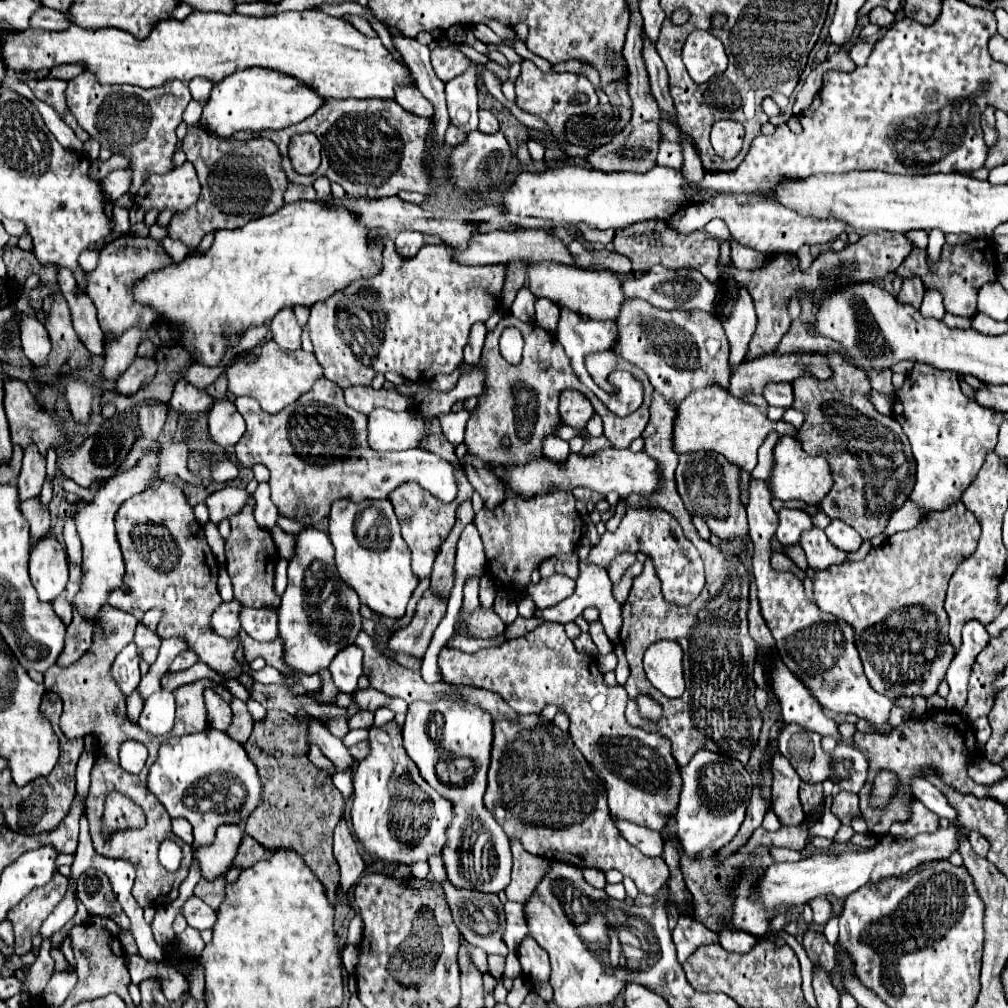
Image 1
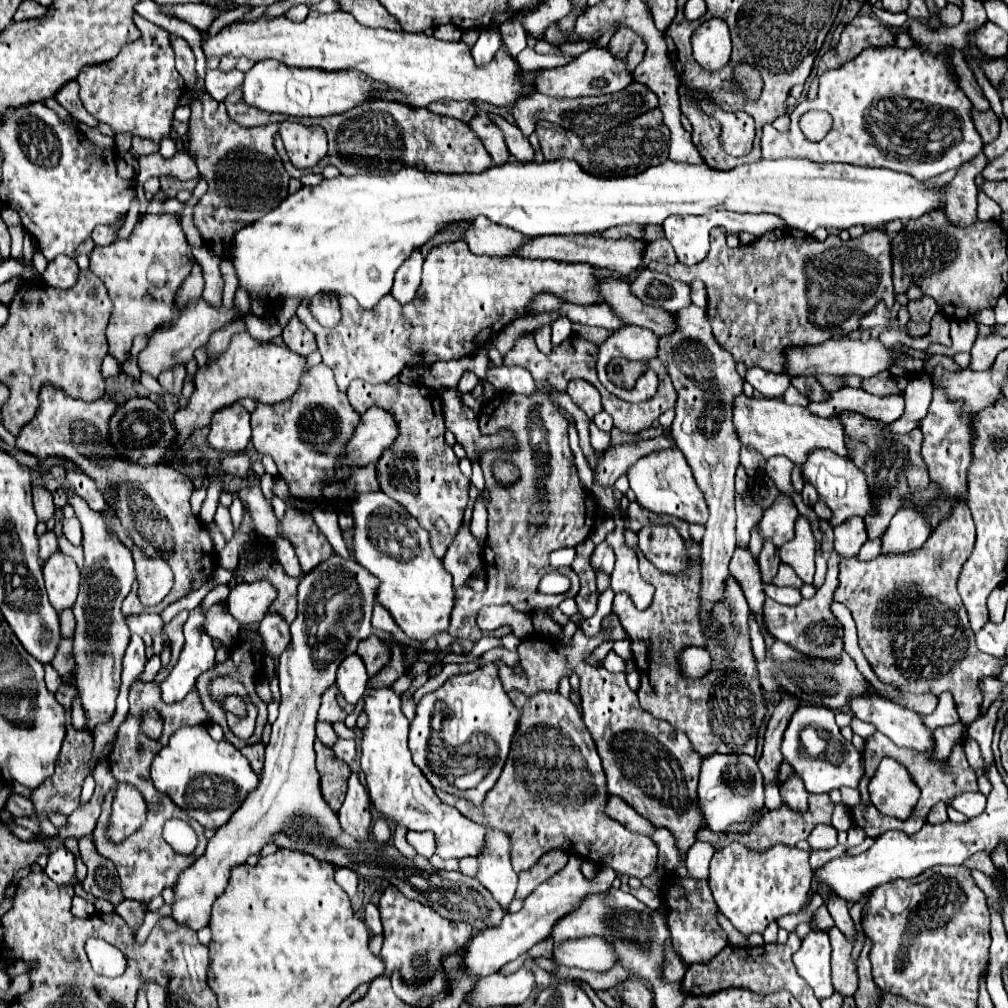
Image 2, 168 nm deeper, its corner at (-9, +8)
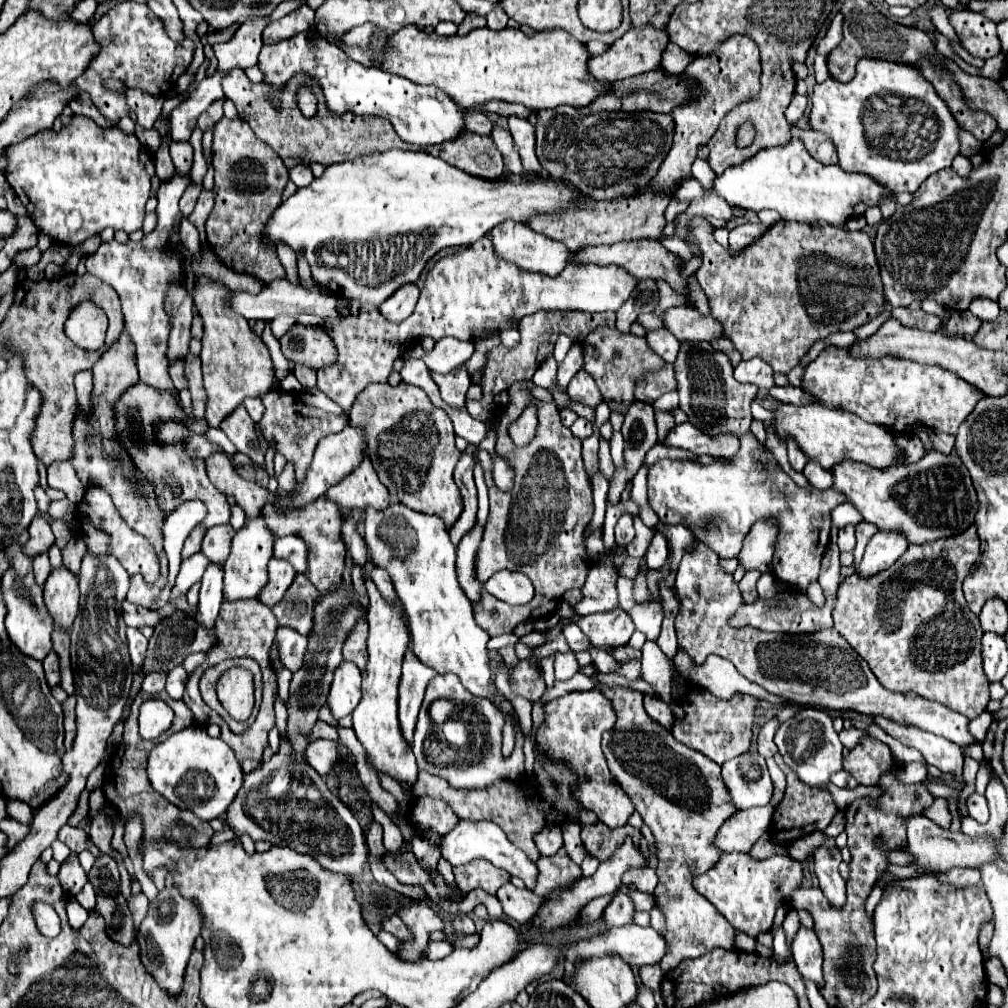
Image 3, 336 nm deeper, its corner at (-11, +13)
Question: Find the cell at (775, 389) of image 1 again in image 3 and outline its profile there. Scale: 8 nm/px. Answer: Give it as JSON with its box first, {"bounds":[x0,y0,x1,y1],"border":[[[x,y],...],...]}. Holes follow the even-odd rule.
{"bounds":[734,359,774,391],"border":[[[750,359],[750,361],[742,361],[734,369],[734,379],[740,383],[752,383],[752,385],[768,391],[770,387],[774,387],[772,373],[774,373],[772,367],[768,363],[764,363],[762,359]]]}

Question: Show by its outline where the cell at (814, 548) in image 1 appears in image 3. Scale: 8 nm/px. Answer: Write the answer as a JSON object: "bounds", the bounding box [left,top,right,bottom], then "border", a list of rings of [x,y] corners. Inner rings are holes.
{"bounds":[808,581,826,607],"border":[[[814,581],[810,587],[808,587],[808,599],[810,599],[810,603],[814,605],[814,607],[822,607],[824,603],[826,603],[826,597],[824,597],[824,591],[822,591],[822,587],[818,585],[818,581]]]}

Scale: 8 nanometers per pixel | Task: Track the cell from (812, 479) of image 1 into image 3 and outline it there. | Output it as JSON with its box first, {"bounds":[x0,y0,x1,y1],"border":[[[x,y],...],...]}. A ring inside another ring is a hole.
{"bounds":[834,451,978,545],"border":[[[930,451],[920,461],[890,467],[890,471],[874,471],[864,463],[842,463],[842,467],[834,467],[834,489],[842,491],[868,523],[880,531],[904,533],[908,543],[914,545],[948,539],[966,531],[974,525],[978,513],[976,489],[954,451],[950,455]]]}

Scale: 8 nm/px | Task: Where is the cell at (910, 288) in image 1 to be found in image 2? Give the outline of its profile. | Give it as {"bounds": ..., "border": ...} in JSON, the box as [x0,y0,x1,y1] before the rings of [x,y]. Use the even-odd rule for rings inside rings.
{"bounds":[906,296,938,336],"border":[[[922,296],[920,300],[910,300],[906,304],[910,318],[916,320],[916,328],[912,328],[912,336],[922,336],[924,332],[928,332],[930,328],[930,320],[934,318],[934,314],[938,312],[936,302],[930,296]]]}

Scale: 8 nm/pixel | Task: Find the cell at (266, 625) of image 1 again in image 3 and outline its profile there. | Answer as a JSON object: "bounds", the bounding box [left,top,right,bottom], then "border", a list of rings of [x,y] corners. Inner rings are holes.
{"bounds":[276,627,308,673],"border":[[[280,627],[276,631],[276,643],[278,643],[278,653],[280,653],[284,667],[296,673],[306,663],[308,639],[304,635],[298,635],[298,631],[294,629]]]}

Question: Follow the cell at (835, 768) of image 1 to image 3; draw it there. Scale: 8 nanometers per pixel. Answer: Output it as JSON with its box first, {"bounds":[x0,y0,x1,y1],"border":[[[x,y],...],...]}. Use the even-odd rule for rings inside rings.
{"bounds":[776,709,842,787],"border":[[[804,709],[800,715],[796,715],[796,721],[816,721],[822,727],[822,743],[818,745],[818,749],[806,757],[804,761],[796,761],[792,757],[792,753],[786,753],[786,731],[788,725],[780,725],[778,733],[776,733],[776,745],[780,747],[780,753],[784,755],[784,761],[788,767],[792,767],[798,777],[812,785],[812,787],[820,787],[824,783],[830,781],[830,775],[842,769],[842,743],[832,727],[832,717],[828,715],[828,711],[824,709]]]}

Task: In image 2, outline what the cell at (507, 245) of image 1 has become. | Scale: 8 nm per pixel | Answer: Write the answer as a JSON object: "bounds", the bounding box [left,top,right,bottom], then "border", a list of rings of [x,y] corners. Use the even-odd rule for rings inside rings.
{"bounds":[520,234,644,276],"border":[[[568,234],[568,236],[536,236],[520,246],[522,258],[550,258],[562,262],[586,262],[598,268],[608,268],[618,272],[620,276],[628,276],[632,270],[640,266],[640,258],[644,252],[644,244],[634,238],[622,240],[606,240],[598,234]]]}

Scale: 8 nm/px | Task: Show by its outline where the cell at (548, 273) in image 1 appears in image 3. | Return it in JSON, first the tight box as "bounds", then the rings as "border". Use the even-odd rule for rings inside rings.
{"bounds":[664,305,724,341],"border":[[[692,305],[672,307],[664,315],[664,327],[672,331],[680,341],[706,341],[724,337],[724,327],[712,315],[702,315]]]}

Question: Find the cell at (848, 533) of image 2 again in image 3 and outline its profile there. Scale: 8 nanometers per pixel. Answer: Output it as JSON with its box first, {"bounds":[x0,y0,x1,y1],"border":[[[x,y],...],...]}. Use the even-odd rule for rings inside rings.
{"bounds":[838,525,856,551],"border":[[[848,525],[844,529],[838,531],[838,547],[840,551],[854,551],[856,545],[856,537],[854,537],[854,527]]]}

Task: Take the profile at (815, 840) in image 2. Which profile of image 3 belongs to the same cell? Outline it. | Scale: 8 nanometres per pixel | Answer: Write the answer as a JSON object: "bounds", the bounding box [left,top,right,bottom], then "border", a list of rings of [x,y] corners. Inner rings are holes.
{"bounds":[786,831,835,861],"border":[[[814,831],[814,835],[806,835],[806,839],[798,839],[798,841],[790,843],[786,847],[786,853],[796,861],[804,861],[806,857],[810,857],[810,851],[814,851],[814,847],[820,845],[835,847],[835,838],[824,837],[820,831]]]}

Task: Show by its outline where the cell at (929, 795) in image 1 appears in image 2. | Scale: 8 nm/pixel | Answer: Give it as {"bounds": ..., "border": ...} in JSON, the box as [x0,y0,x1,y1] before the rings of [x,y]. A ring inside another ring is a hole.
{"bounds":[950,792,986,818],"border":[[[964,792],[960,796],[954,796],[950,806],[956,808],[958,812],[966,814],[968,818],[974,818],[974,816],[978,816],[984,810],[986,796],[982,792]]]}

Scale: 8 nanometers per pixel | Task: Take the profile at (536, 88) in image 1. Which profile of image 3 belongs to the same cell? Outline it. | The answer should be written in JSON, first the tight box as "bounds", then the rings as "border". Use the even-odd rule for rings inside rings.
{"bounds":[590,25,669,81],"border":[[[654,25],[634,27],[624,37],[620,37],[604,55],[590,59],[590,73],[598,75],[600,79],[622,81],[626,77],[654,71],[660,67],[660,59],[662,59],[662,53],[664,53],[668,42],[669,34],[666,29],[656,29]]]}

